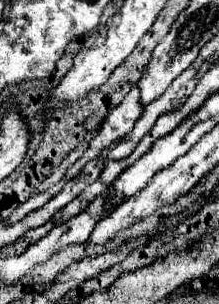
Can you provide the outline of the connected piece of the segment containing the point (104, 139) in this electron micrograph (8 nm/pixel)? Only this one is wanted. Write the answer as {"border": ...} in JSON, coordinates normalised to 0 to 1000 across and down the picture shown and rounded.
{"border":[[[603,286],[603,299],[557,326],[557,339],[548,339],[539,352],[521,352],[521,359],[484,378],[484,391],[475,391],[466,411],[447,418],[447,438],[438,438],[438,451],[411,464],[411,477],[402,477],[402,490],[384,497],[384,510],[374,510],[329,549],[301,556],[301,576],[283,582],[274,609],[292,609],[292,602],[311,602],[320,589],[338,589],[338,582],[374,563],[374,549],[384,549],[402,530],[420,530],[429,516],[447,516],[457,497],[484,490],[511,464],[530,464],[530,457],[548,457],[557,444],[594,438],[594,424],[612,418],[612,405],[630,398],[639,378],[648,378],[639,299],[630,299],[630,286]]]}

